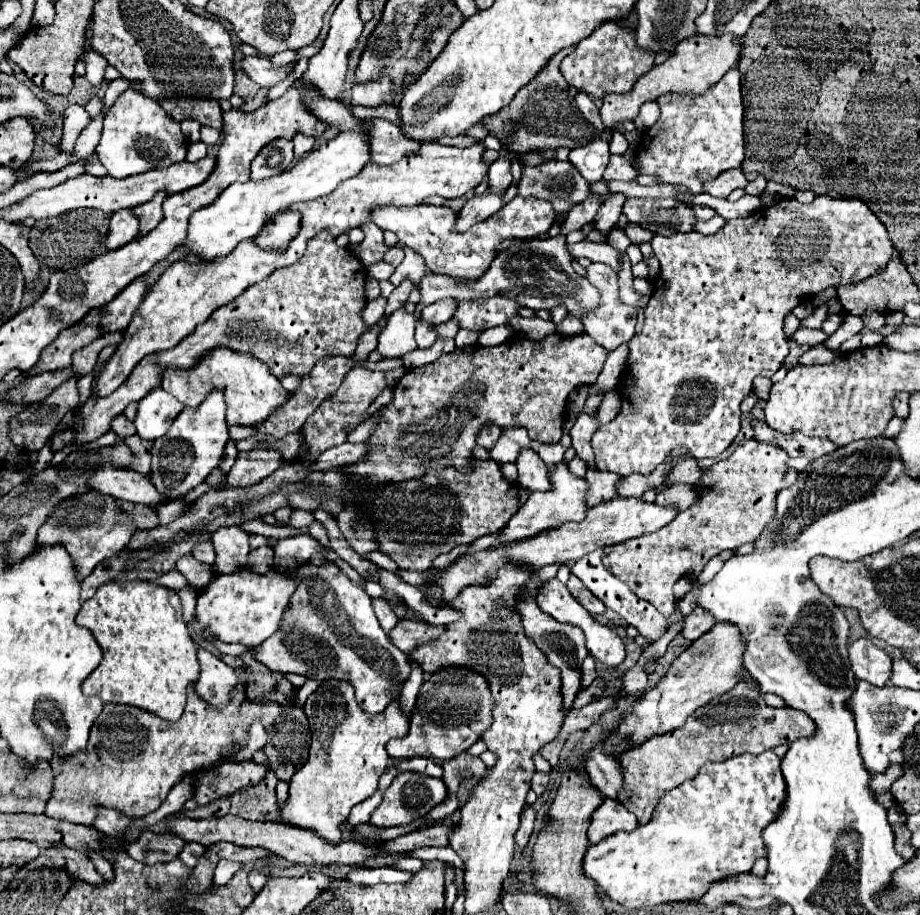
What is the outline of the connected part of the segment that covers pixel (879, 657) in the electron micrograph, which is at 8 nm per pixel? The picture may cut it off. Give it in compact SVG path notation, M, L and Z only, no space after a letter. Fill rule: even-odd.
M866 637L850 645L850 665L858 679L864 679L872 685L882 687L892 677L892 657Z

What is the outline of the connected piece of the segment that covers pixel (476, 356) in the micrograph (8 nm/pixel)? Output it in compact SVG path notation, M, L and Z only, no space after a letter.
M554 333L542 341L514 335L498 347L462 347L430 365L408 369L368 439L372 445L368 457L344 469L356 477L372 477L372 481L422 477L428 469L448 465L468 469L476 433L484 421L502 425L502 429L522 425L532 441L558 443L568 413L568 393L582 383L592 385L606 355L608 351L586 333L576 337Z

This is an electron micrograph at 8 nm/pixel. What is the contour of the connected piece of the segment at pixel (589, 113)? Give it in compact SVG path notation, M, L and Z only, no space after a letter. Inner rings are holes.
M578 93L576 95L576 103L578 103L578 108L581 111L584 119L588 119L594 127L598 127L598 129L602 129L604 125L600 125L600 115L598 115L598 107L594 105L594 101L586 95L586 93Z

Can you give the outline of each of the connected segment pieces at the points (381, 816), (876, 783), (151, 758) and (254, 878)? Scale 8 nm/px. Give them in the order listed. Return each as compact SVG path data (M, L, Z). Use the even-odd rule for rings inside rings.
M400 773L392 785L388 787L388 791L384 793L382 803L374 809L374 813L370 815L370 823L376 827L396 827L396 825L408 825L412 821L418 821L422 817L426 817L436 805L444 803L448 797L446 785L442 779L436 777L428 777L422 773Z
M890 763L884 773L870 773L870 789L876 793L890 791L890 785L896 781L896 777L902 773L898 763Z
M246 649L240 659L244 661L244 667L236 667L236 687L232 689L232 697L224 707L212 707L206 703L194 689L194 683L188 685L188 703L178 721L164 721L160 717L154 717L152 713L128 705L104 705L102 713L94 721L90 729L90 739L86 751L78 751L70 757L54 757L50 761L54 769L54 791L46 805L46 815L54 819L64 819L72 823L92 825L94 821L94 807L104 805L112 807L128 817L146 817L154 809L160 807L172 785L176 785L184 775L192 773L198 767L210 767L216 765L224 757L234 757L250 739L250 725L254 721L262 721L262 725L268 729L272 721L282 711L282 705L278 701L268 699L268 693L276 691L276 677L270 669L264 669L264 665L254 657L254 649Z
M262 867L262 869L252 869L252 871L248 873L248 881L250 881L250 885L254 887L254 891L258 893L258 891L264 887L264 883L268 881L266 869L264 869L264 867Z

